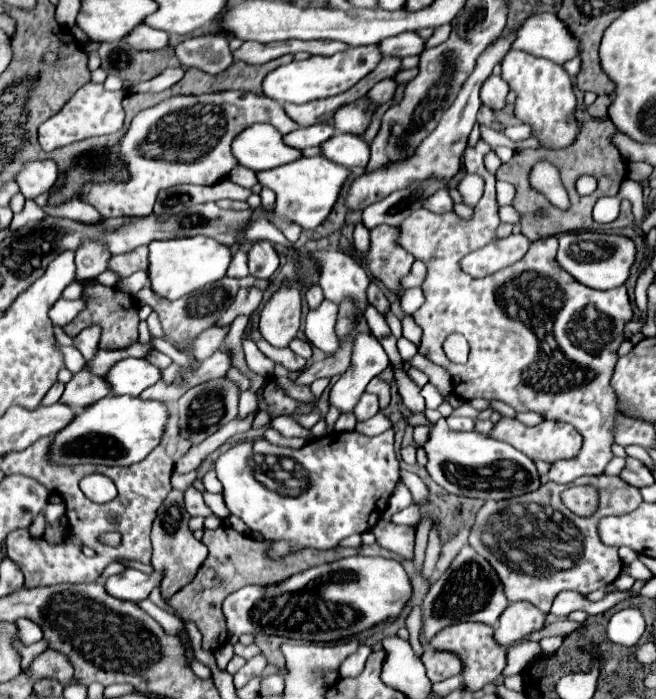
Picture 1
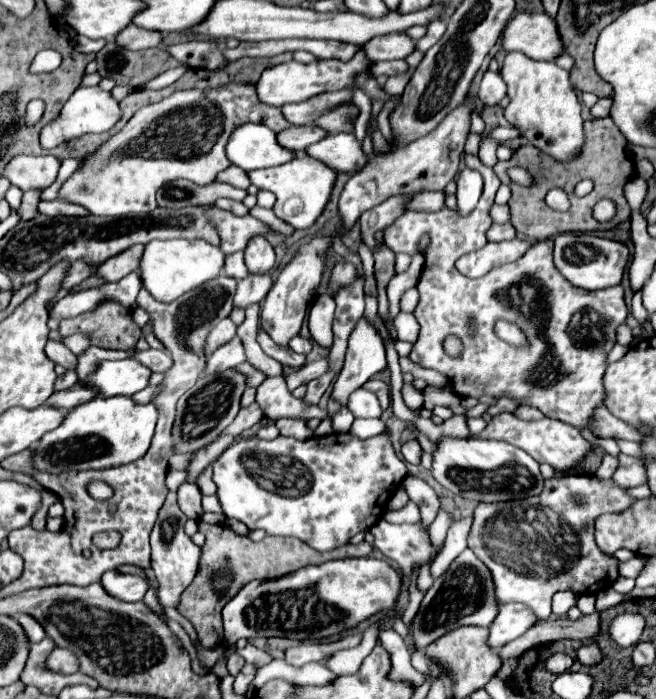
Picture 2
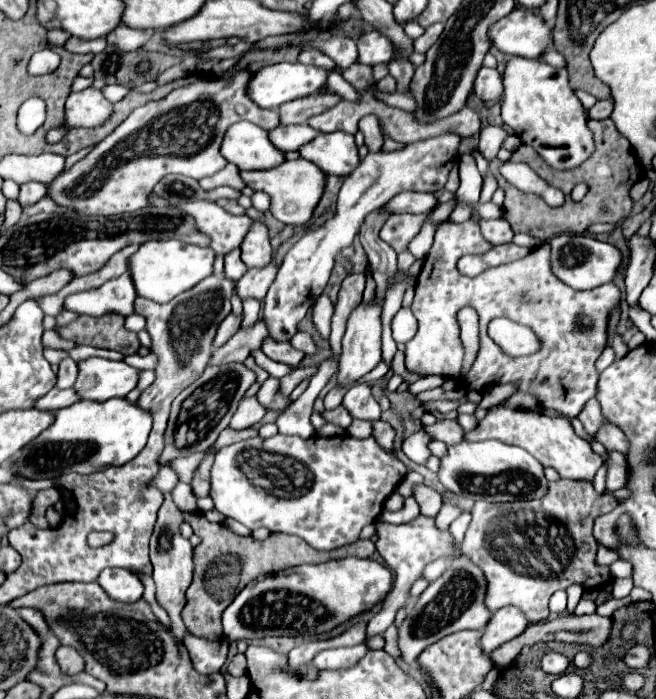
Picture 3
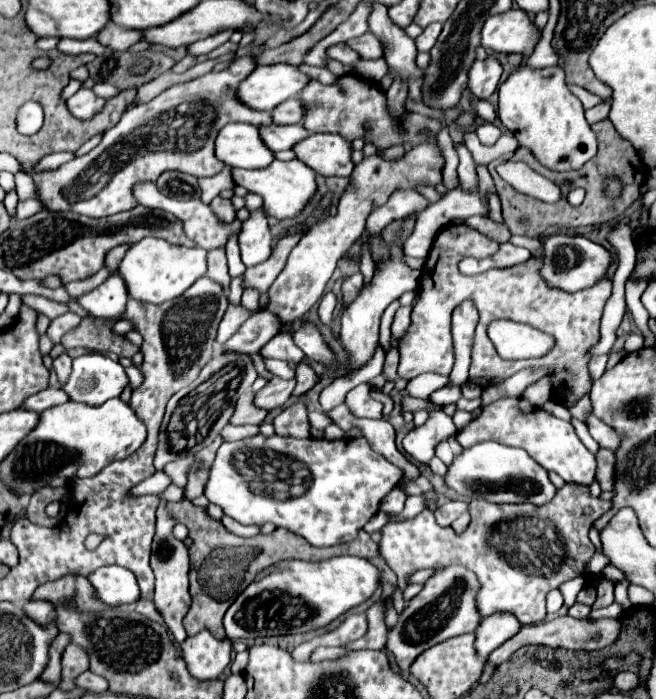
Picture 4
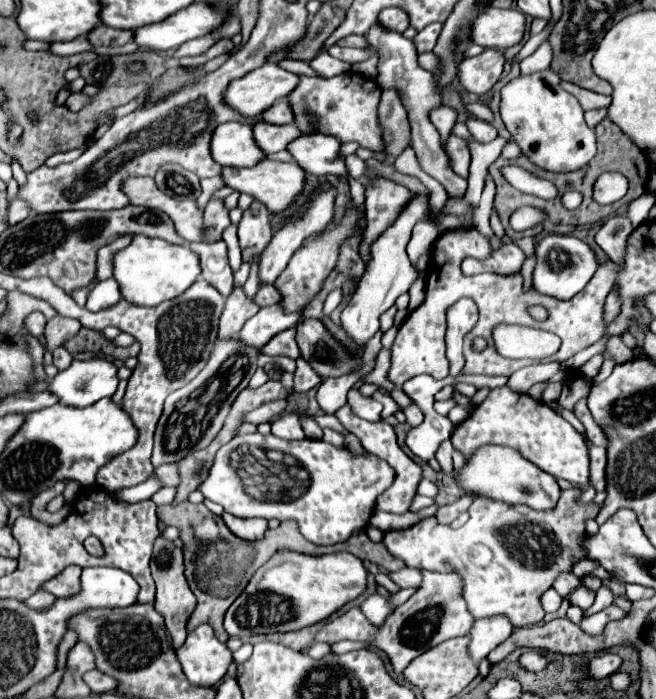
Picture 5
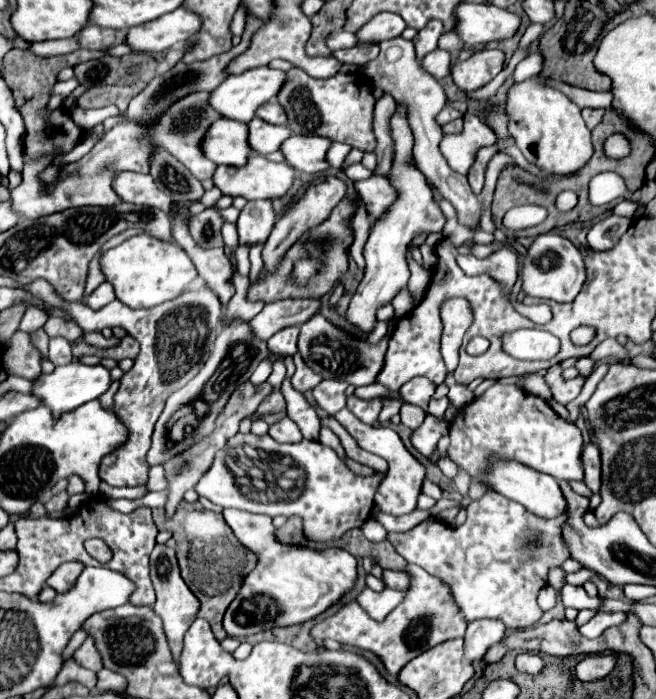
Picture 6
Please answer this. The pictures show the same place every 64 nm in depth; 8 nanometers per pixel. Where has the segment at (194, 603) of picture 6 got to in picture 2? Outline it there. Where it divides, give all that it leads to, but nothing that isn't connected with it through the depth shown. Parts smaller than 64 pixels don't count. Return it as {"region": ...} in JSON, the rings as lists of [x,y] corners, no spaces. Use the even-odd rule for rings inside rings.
{"region":[[[168,494],[164,506],[160,508],[158,520],[154,524],[154,530],[150,534],[150,546],[152,546],[152,570],[156,574],[158,582],[158,600],[166,608],[178,608],[180,604],[180,592],[184,592],[196,570],[198,570],[198,560],[200,560],[200,548],[184,534],[184,524],[186,516],[178,508],[176,494]]]}

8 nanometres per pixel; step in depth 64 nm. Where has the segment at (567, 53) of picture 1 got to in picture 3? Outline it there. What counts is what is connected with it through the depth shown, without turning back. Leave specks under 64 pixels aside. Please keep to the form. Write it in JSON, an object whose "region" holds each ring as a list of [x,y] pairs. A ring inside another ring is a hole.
{"region":[[[516,8],[488,28],[488,38],[504,54],[538,58],[552,42],[550,28],[538,14]]]}

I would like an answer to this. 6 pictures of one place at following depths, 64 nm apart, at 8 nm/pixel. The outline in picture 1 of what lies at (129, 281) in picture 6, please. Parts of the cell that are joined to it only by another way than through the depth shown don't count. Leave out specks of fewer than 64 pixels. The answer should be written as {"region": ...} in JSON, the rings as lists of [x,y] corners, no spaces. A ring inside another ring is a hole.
{"region":[[[206,236],[196,238],[176,238],[164,242],[152,242],[148,254],[148,278],[152,292],[166,300],[178,300],[204,284],[216,282],[226,274],[232,250],[228,246],[216,244],[216,240]]]}

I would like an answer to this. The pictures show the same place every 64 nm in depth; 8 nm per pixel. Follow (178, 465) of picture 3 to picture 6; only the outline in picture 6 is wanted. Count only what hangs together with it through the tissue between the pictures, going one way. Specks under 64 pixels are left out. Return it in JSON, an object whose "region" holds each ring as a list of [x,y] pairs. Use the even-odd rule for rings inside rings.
{"region":[[[152,466],[150,468],[146,490],[148,492],[160,492],[160,490],[164,490],[164,470],[162,470],[162,466]]]}

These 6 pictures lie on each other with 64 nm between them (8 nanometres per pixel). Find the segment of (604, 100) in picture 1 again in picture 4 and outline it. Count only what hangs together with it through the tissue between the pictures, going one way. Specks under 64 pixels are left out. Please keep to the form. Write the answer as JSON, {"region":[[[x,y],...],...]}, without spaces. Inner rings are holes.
{"region":[[[602,102],[602,104],[586,110],[586,120],[588,120],[588,124],[596,124],[596,122],[608,118],[608,112],[610,112],[610,102]]]}

